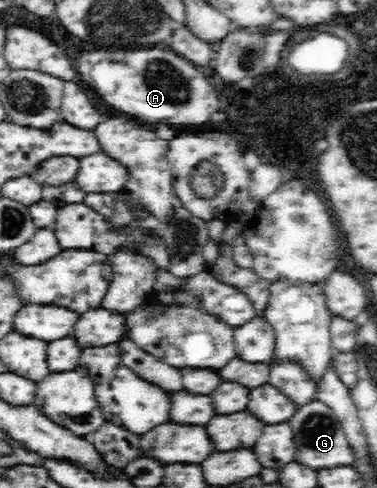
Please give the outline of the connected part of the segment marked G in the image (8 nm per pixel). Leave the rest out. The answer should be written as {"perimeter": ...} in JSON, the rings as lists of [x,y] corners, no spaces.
{"perimeter":[[[316,399],[299,407],[297,414],[291,417],[288,423],[293,429],[296,442],[295,461],[306,464],[317,471],[335,466],[347,466],[355,461],[360,461],[352,443],[348,441],[348,435],[345,434],[339,419],[333,410],[323,402]]]}

